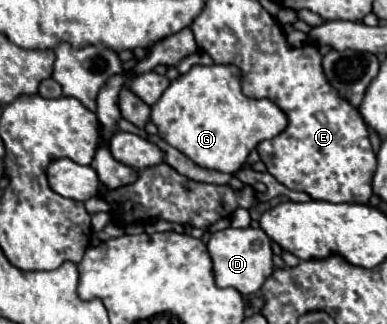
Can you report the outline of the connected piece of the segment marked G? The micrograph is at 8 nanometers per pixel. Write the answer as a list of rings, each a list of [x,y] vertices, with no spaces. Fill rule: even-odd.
[[[212,64],[212,66],[194,66],[188,74],[178,76],[152,106],[150,120],[158,126],[158,134],[164,142],[178,148],[192,162],[202,168],[234,174],[246,164],[248,154],[262,142],[270,140],[286,130],[288,116],[268,98],[248,98],[242,92],[242,72],[234,64]]]

